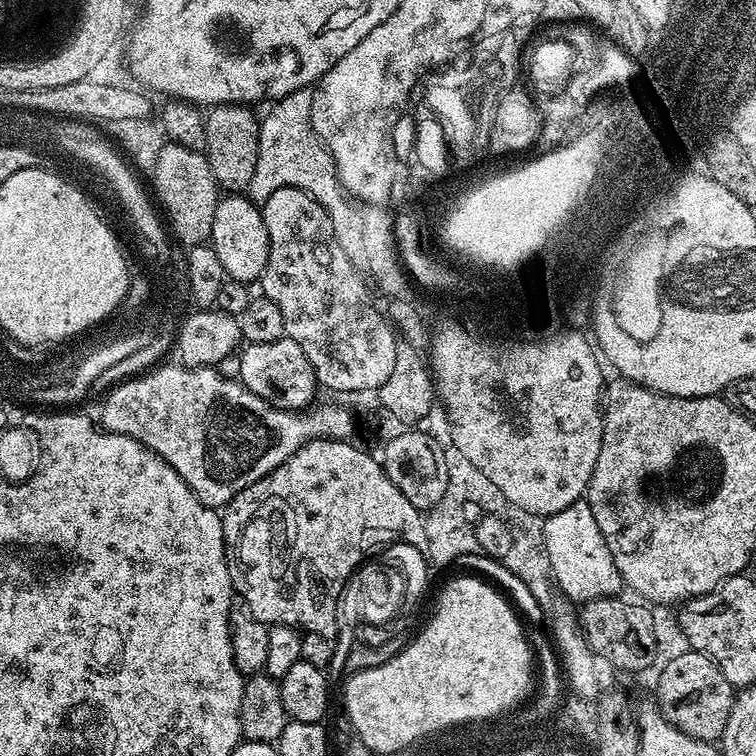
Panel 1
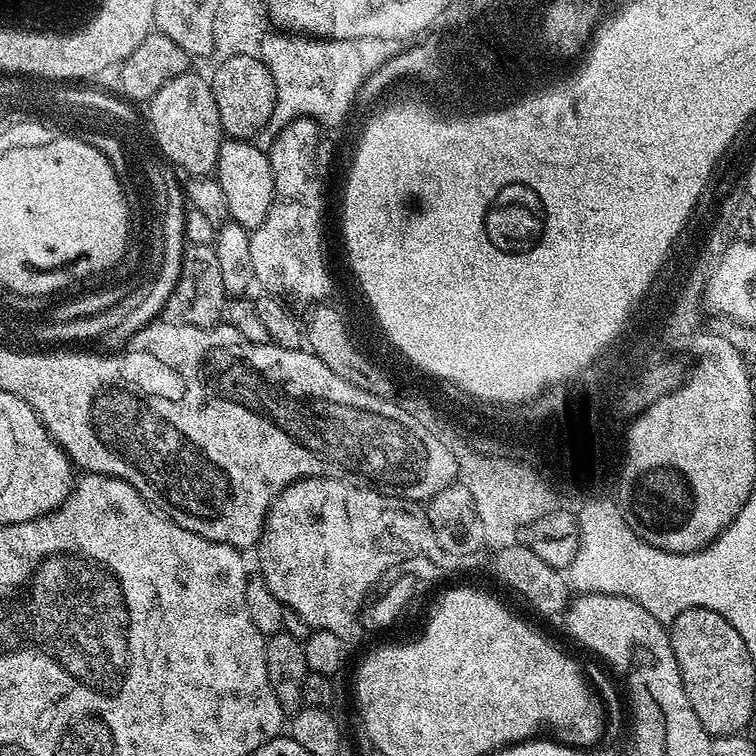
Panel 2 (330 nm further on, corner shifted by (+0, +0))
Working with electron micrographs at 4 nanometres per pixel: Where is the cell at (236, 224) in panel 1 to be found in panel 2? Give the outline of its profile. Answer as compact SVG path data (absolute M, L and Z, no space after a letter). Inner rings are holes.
M225 139L220 146L214 176L226 194L230 220L247 230L262 226L274 194L274 174L267 151L256 142Z

